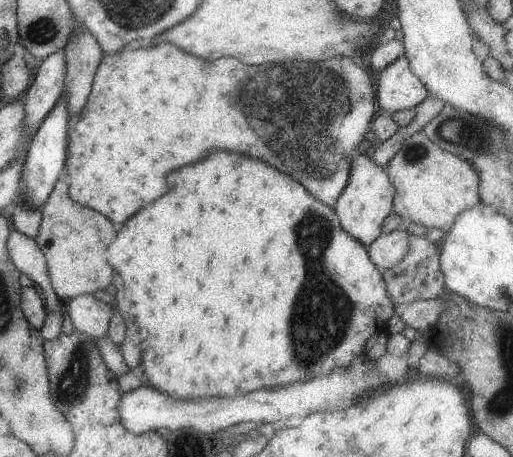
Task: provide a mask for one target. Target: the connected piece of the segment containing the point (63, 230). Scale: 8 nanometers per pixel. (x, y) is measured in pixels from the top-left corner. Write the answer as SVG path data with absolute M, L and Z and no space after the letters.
M66 174L62 175L46 202L41 206L42 220L39 233L35 238L36 244L44 253L47 260L48 274L51 285L58 298L64 302L78 295L92 295L97 290L107 290L107 285L112 284L113 268L106 257L106 250L116 238L114 224L103 214L97 213L88 207L78 205L69 195L69 181Z

